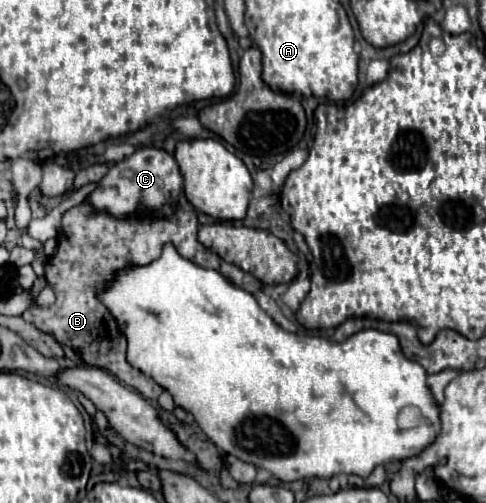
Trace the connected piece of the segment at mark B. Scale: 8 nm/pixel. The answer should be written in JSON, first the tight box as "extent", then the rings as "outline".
{"extent":[23,201,263,399],"outline":[[[87,201],[73,207],[63,215],[63,227],[59,233],[59,249],[53,257],[45,263],[45,279],[49,287],[55,291],[55,305],[45,309],[29,309],[23,313],[23,319],[33,323],[39,331],[53,335],[61,345],[67,345],[75,349],[85,363],[91,367],[99,367],[109,371],[111,375],[119,377],[121,383],[133,387],[139,391],[145,399],[157,399],[163,393],[163,387],[159,387],[151,377],[135,369],[125,359],[125,335],[117,329],[117,323],[109,309],[97,299],[97,293],[105,289],[109,281],[115,279],[115,275],[129,267],[129,265],[149,265],[161,255],[161,249],[165,243],[173,243],[177,253],[189,261],[193,261],[199,267],[205,269],[217,269],[221,275],[225,275],[233,285],[255,293],[263,285],[251,275],[243,273],[239,267],[225,263],[219,255],[211,253],[197,241],[197,211],[191,205],[177,207],[175,215],[171,219],[115,219],[107,213],[95,213]]]}

